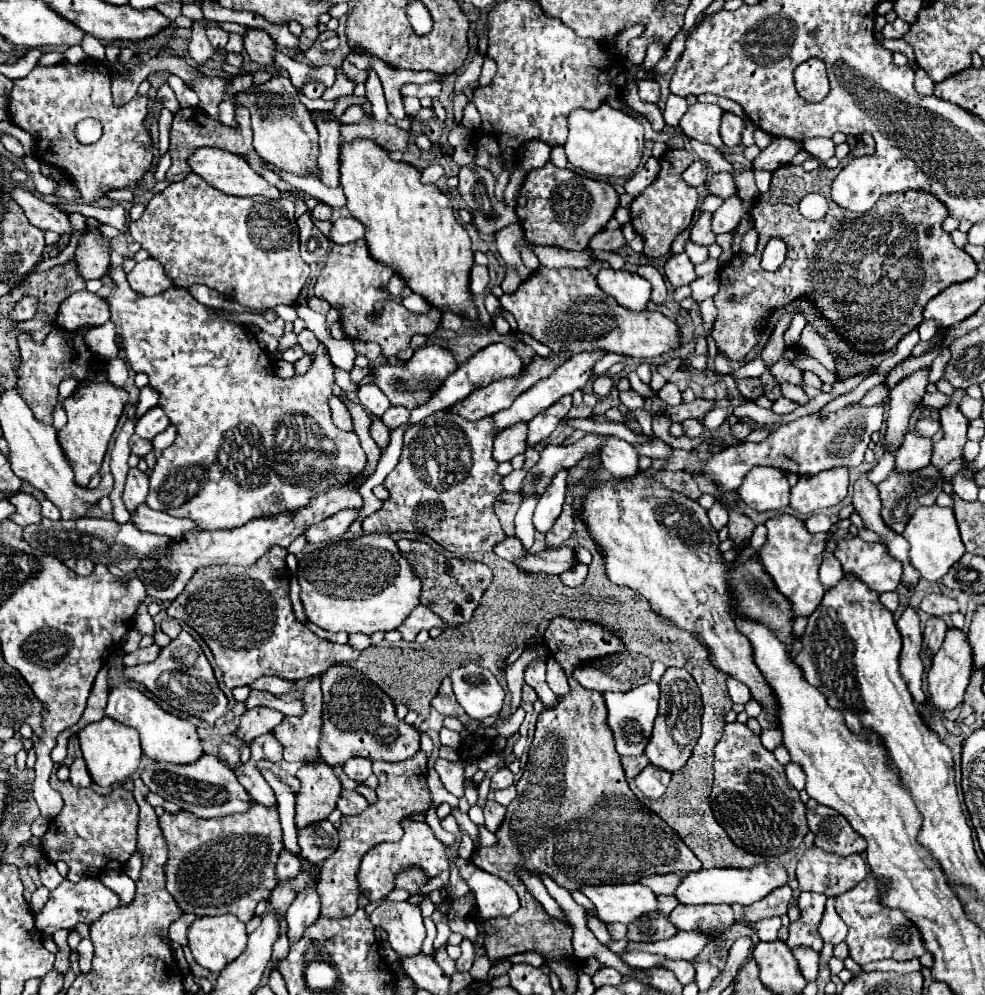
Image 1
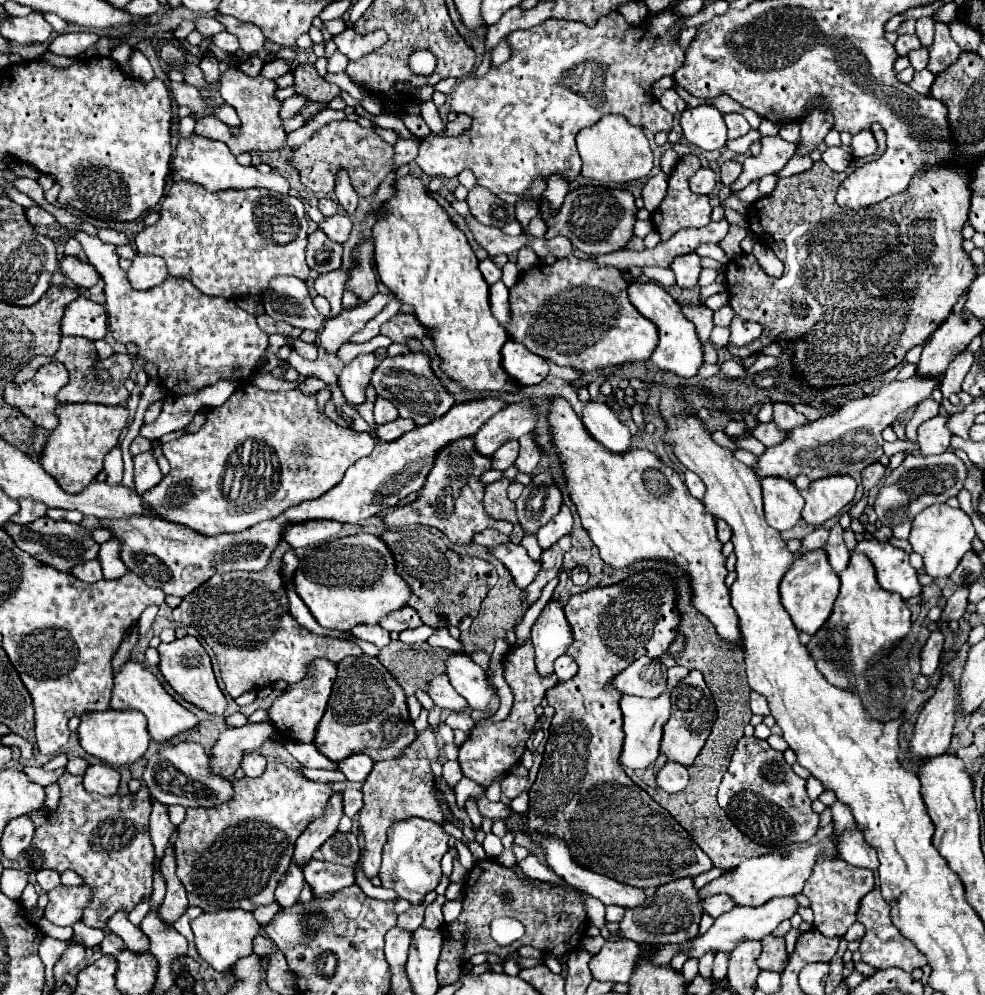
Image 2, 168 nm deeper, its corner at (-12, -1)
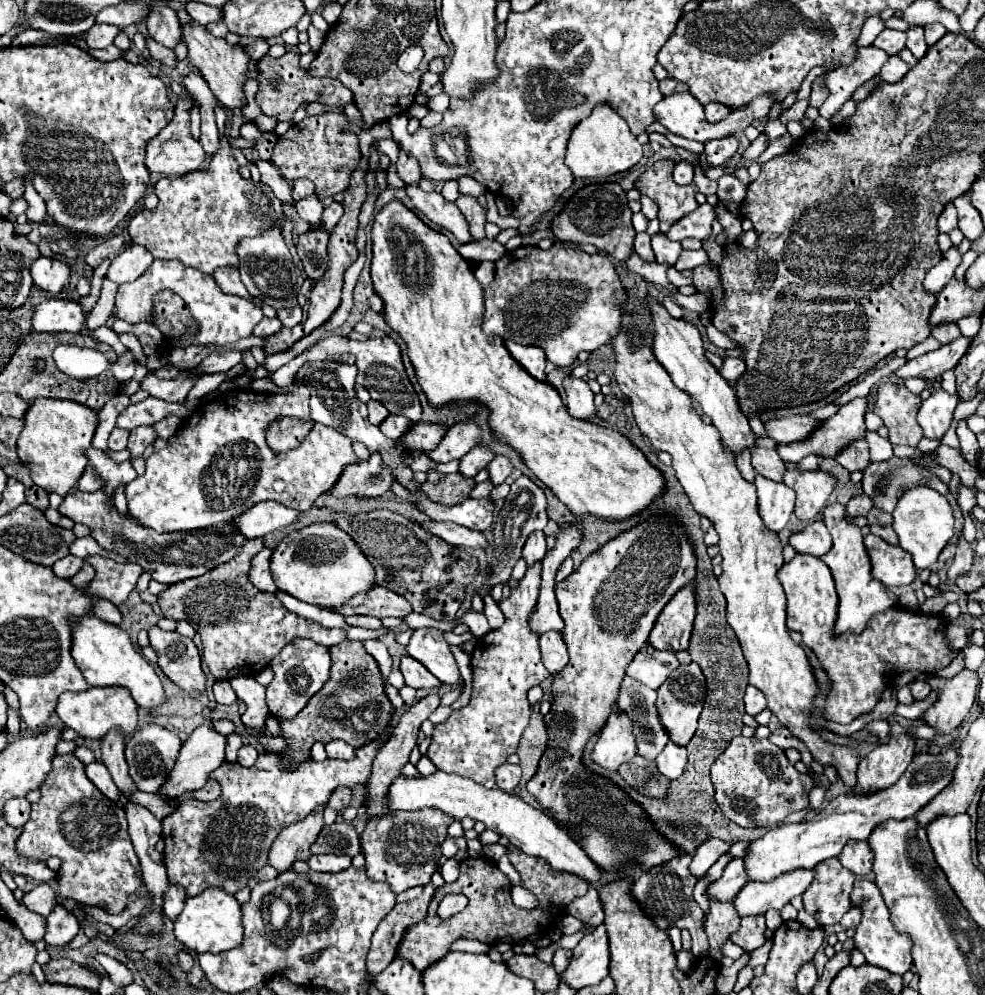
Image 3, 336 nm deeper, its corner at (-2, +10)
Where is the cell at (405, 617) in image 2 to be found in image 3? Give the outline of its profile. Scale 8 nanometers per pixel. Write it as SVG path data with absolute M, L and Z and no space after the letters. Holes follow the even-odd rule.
M375 585L375 589L369 589L369 593L357 593L353 601L345 603L339 609L339 615L371 615L377 619L383 617L407 617L411 613L411 603L397 593L391 593L391 589L385 589L381 585Z

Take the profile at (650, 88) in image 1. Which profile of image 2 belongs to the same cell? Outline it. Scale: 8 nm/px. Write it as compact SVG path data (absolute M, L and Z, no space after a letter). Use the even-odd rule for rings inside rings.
M669 88L669 90L663 92L663 96L659 98L659 104L661 104L667 112L671 112L671 114L681 114L681 112L687 108L685 100L683 100L673 88Z

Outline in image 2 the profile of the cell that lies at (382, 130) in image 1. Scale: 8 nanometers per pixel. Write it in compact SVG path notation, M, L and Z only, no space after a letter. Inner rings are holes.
M341 120L341 122L331 122L323 126L311 140L307 140L303 146L295 148L293 154L289 156L289 164L299 168L301 182L313 190L313 192L323 192L331 194L335 186L335 174L339 168L345 168L349 172L353 188L359 192L359 196L367 198L377 192L379 184L387 178L389 172L393 172L395 164L395 148L387 144L383 138L379 138L377 132L365 130L357 122Z

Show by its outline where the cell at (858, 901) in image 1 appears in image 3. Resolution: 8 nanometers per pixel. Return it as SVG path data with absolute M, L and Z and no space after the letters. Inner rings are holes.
M869 879L855 881L853 891L851 891L851 901L857 903L857 907L863 911L861 923L857 925L857 933L853 937L855 949L859 949L865 955L867 963L883 967L883 969L897 973L897 975L905 975L913 965L913 959L911 959L913 941L909 941L909 937L905 937L893 929L893 923L889 919L889 909L885 907L885 901L883 901L877 885Z

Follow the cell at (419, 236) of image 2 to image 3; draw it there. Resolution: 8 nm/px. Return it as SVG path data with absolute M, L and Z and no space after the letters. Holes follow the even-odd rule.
M391 201L389 205L385 205L377 215L375 215L375 221L373 221L373 231L371 231L371 241L373 241L373 263L371 263L371 277L373 277L373 287L375 287L375 293L383 299L383 317L385 317L385 323L397 333L401 335L401 339L405 341L407 345L407 355L413 363L413 369L415 369L415 377L417 377L417 383L421 385L421 391L425 393L427 401L431 407L439 409L439 407L445 407L449 403L477 403L477 405L483 405L487 411L489 411L489 427L493 431L493 435L509 445L511 449L515 449L519 455L521 455L521 461L533 471L533 475L537 479L541 479L553 493L555 497L565 503L575 515L597 515L597 517L603 517L603 519L627 519L635 513L641 513L643 509L647 509L655 497L659 497L663 493L663 487L665 487L665 479L663 475L645 459L645 455L625 437L621 435L619 431L611 429L611 427L601 427L597 423L591 423L591 421L577 421L575 417L569 417L559 393L555 391L553 385L549 383L543 383L543 381L537 381L535 377L529 377L529 373L525 373L525 369L521 369L521 365L517 365L517 361L513 361L513 357L509 357L509 351L505 349L505 341L501 337L495 337L495 335L485 335L481 331L481 323L483 323L483 287L481 283L473 277L473 267L469 261L465 261L457 249L449 243L449 239L443 235L443 233L437 233L433 231L431 227L427 227L413 211L409 211L405 205L401 205L399 201Z

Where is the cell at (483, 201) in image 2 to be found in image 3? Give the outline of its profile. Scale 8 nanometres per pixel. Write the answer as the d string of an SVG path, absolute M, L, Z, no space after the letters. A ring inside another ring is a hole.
M461 195L457 199L457 207L459 211L465 215L467 223L469 223L469 233L475 239L483 239L485 237L485 209L479 205L479 201L471 195Z

